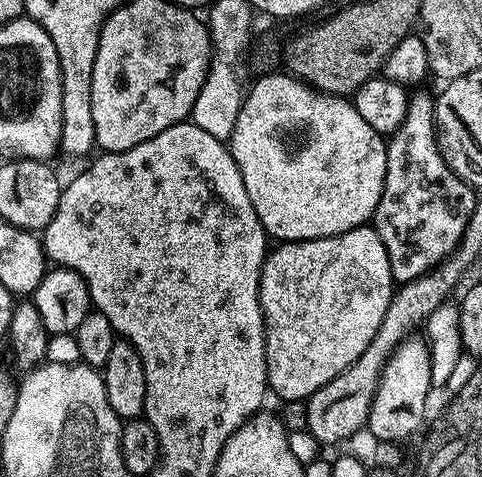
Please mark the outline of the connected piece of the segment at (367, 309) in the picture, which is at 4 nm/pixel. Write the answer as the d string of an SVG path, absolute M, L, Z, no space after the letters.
M368 224L361 225L337 237L320 237L310 241L287 241L276 246L278 249L268 254L265 266L261 268L261 313L265 317L265 350L267 351L267 375L269 376L269 389L277 392L285 401L304 402L319 387L331 383L335 375L339 375L347 367L367 351L371 339L379 331L379 323L383 323L383 315L387 315L387 307L391 303L395 292L395 282L391 275L391 263L387 259L387 251L383 247L383 239L379 239L377 230Z

